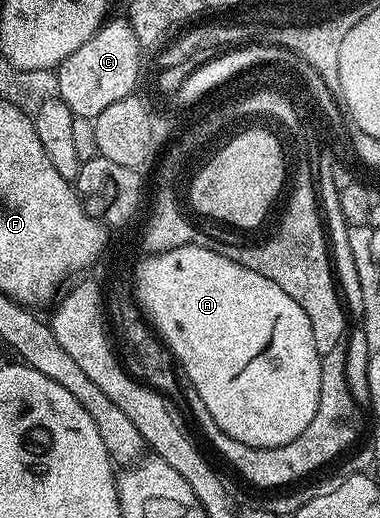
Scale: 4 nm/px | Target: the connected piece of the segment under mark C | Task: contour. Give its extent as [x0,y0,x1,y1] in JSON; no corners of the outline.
[55,19,140,120]

